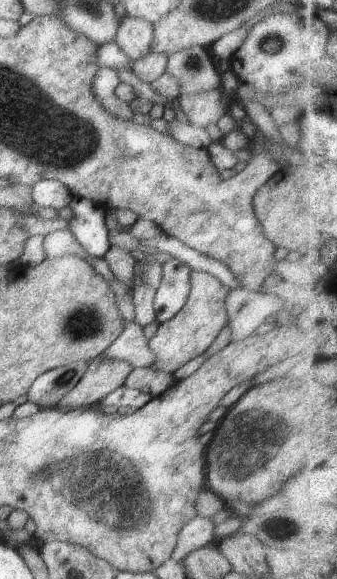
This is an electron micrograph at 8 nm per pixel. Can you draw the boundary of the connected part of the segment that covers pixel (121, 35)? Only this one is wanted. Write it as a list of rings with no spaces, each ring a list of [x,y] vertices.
[[[126,16],[121,21],[115,39],[122,52],[134,62],[151,53],[154,27],[144,19]]]

